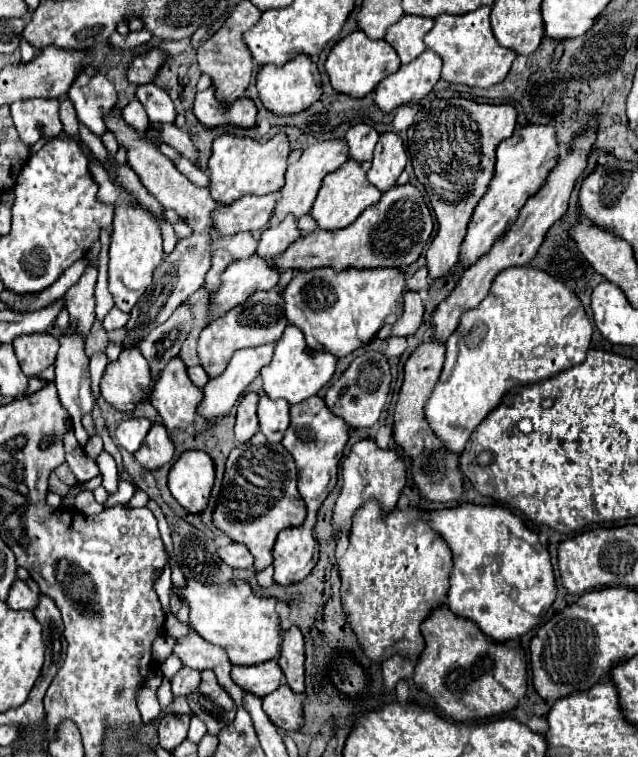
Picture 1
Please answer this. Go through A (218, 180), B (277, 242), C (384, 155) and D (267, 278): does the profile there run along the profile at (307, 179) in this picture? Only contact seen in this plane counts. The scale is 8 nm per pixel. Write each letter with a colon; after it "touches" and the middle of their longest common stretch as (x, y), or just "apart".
A: touches (284, 176)
B: touches (286, 216)
C: apart
D: apart

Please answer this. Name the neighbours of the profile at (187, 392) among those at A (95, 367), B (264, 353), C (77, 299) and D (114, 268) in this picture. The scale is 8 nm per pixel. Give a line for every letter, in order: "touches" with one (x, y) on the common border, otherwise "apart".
A: apart
B: touches (198, 412)
C: apart
D: apart

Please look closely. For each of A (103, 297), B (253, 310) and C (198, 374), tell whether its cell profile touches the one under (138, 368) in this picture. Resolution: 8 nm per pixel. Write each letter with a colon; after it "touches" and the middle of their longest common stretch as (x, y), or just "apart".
A: apart
B: apart
C: apart

